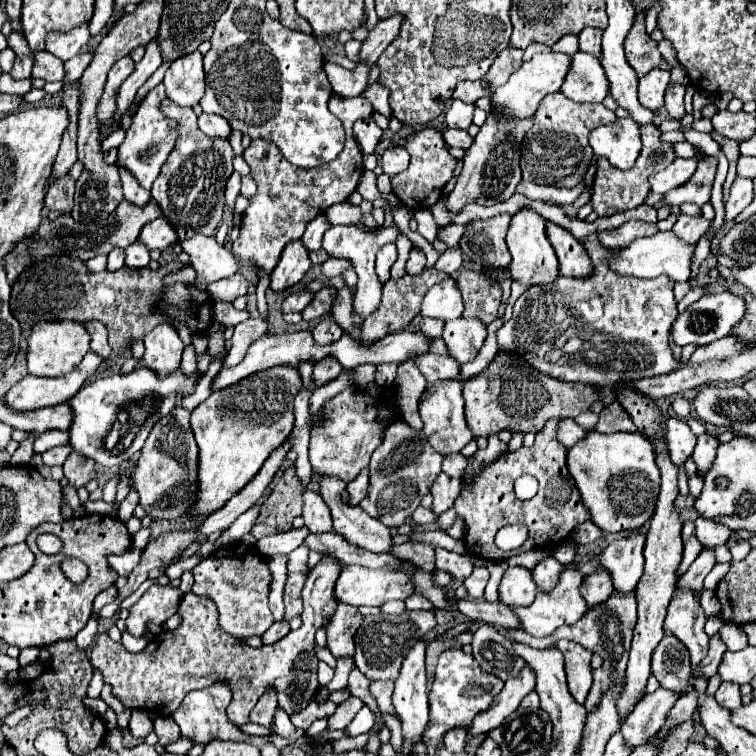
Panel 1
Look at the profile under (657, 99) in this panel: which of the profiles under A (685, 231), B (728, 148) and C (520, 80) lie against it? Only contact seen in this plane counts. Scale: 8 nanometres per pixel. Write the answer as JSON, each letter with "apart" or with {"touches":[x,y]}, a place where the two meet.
{"A":"apart","B":"apart","C":"apart"}

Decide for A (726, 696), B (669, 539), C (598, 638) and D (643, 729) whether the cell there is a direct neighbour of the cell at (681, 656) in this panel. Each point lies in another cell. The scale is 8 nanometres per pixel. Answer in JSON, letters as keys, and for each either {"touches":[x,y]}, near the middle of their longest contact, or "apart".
{"A":"apart","B":{"touches":[652,653]},"C":"apart","D":{"touches":[671,689]}}

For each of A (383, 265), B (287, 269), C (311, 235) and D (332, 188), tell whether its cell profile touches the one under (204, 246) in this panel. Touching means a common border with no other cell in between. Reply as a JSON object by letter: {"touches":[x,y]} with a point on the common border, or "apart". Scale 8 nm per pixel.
{"A":"apart","B":"apart","C":"apart","D":{"touches":[235,256]}}

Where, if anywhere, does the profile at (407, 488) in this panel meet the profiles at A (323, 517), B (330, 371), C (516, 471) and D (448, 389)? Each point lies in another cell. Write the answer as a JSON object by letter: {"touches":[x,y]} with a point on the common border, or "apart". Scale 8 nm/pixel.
{"A":"apart","B":"apart","C":"apart","D":{"touches":[430,444]}}

